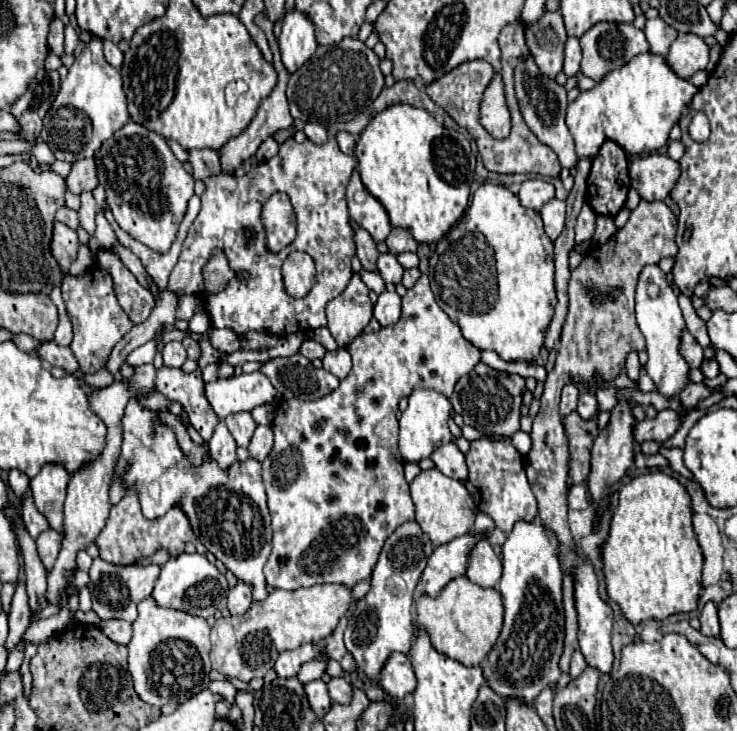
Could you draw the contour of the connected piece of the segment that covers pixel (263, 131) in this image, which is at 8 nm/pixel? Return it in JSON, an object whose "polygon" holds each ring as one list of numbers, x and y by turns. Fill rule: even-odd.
{"polygon":[[259,14,259,16,255,18,255,22,257,22,257,24,265,30,265,34,267,34,267,40,269,40,269,46,271,46,271,52,273,52,273,64,275,64,275,68,277,68,277,72,279,72,279,82,277,82,277,86,273,88,273,92,261,102,261,106,259,106,259,110,257,110,253,122,251,122,251,124,249,124,237,138,229,140,229,142,221,148,221,166,223,166,223,172,229,172,229,174,235,172,235,170,243,164,243,160,251,158,251,156,257,152,259,144,261,144,265,138,269,138,269,136,273,136,277,130,289,128,289,126,293,124,293,118,291,118,291,114,289,114,289,106,287,106,287,98,285,98,285,88,287,88,289,72,285,70,285,66,283,66,283,62,281,62,279,44,277,44,277,40,275,40,273,32,271,32,273,24,271,24,271,22,267,20,267,16,263,16,263,14]]}

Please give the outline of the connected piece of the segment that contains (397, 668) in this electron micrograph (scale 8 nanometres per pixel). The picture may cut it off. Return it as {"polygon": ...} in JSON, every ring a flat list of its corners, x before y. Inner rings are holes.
{"polygon":[[397,652,391,654,385,668,381,670,379,684,387,694,391,694,391,696,395,696,399,700,405,694,411,694,415,690,415,686,417,686,417,678,413,674,413,666,409,662,409,656,397,654]]}

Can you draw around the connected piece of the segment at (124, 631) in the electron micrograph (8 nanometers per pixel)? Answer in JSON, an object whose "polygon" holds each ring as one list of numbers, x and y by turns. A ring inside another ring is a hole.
{"polygon":[[103,620,99,624,99,630,107,638,111,638,113,642,117,642,117,644,129,644,131,642,131,634,133,634,131,624,125,622,125,620]]}

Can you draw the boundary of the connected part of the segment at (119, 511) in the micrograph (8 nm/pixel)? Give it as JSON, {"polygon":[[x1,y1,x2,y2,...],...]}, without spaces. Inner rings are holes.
{"polygon":[[127,490,127,494,121,498,119,504,111,506,111,514,109,520,103,528,103,532,97,538,97,546,103,552,103,560,111,562,111,564,133,564,141,558,147,558,151,554,155,554,159,548,167,548,171,552,171,556,179,556,185,548,187,542,195,540,195,534,189,526,189,518,185,518,185,512,181,510,181,506,173,506,165,516,149,522,143,514,141,514,141,506,139,506,139,498,137,494,133,494,133,490]]}

